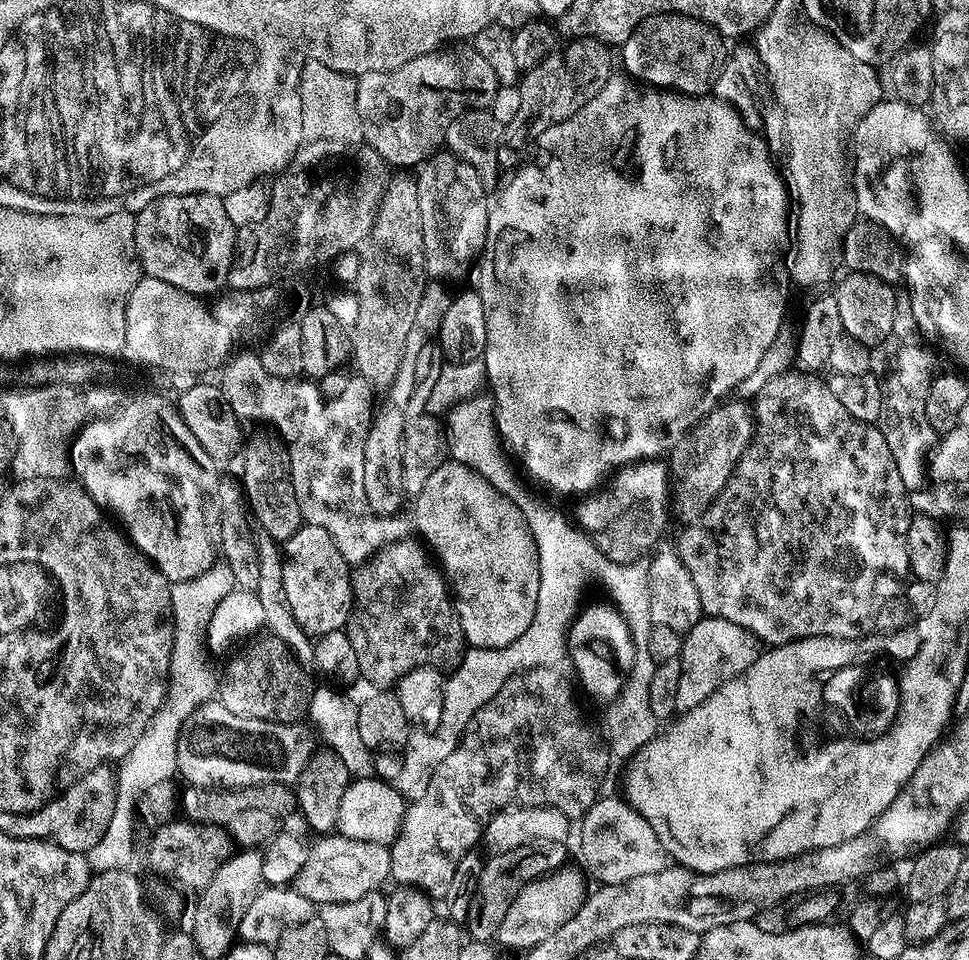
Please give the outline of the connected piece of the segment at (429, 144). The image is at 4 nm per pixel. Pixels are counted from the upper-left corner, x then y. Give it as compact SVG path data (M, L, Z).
M431 50L423 56L402 62L388 72L367 72L356 80L356 119L363 143L368 143L386 163L397 164L397 169L408 170L411 169L411 164L423 164L439 149L436 147L444 144L450 122L454 122L463 112L480 110L491 105L496 97L497 69L493 65L481 63L479 76L458 53L442 51L444 50Z

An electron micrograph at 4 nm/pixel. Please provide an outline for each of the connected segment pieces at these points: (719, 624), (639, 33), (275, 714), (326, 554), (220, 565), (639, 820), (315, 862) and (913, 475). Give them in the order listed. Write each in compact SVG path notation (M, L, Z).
M717 616L702 618L691 630L683 633L680 642L677 709L687 710L694 704L702 703L726 680L747 670L761 651L761 641L750 630L734 622L720 620Z
M648 16L622 46L623 71L648 86L699 96L709 91L708 79L716 64L716 40L718 36L713 29L689 16Z
M264 634L256 639L260 638L261 640L256 640L253 644L245 643L245 648L237 656L229 658L228 665L220 676L218 703L226 706L230 714L238 714L238 718L258 718L275 724L300 724L307 717L310 698L314 691L314 683L312 684L311 678L308 677L309 669L297 660L280 637Z
M305 523L290 539L283 541L282 559L284 601L288 603L296 625L313 638L341 631L350 607L350 568L330 534Z
M213 562L208 569L202 574L198 574L189 580L178 580L172 584L176 589L176 608L172 611L172 643L176 646L176 660L168 660L166 669L166 698L170 703L182 703L186 698L187 707L195 707L197 704L203 704L209 699L208 696L208 656L204 653L206 649L206 641L208 639L208 627L210 626L210 618L214 614L214 610L218 606L218 602L222 602L222 598L226 598L226 594L234 591L236 579L230 570L230 566L223 562Z
M617 798L617 800L597 799L584 815L584 819L579 821L578 828L580 828L580 856L584 859L583 871L591 879L593 876L597 880L595 882L597 885L621 884L630 878L642 878L642 874L654 874L669 867L669 854L662 846L662 842L658 842L658 834L654 834L650 822L646 822L646 818L642 818L642 814L635 812L622 798Z
M324 834L315 845L311 845L308 861L298 870L294 879L294 889L302 898L310 898L314 905L333 904L334 902L354 902L366 894L377 891L380 883L389 879L392 870L392 853L383 844L362 842L354 838L346 838L339 834Z
M900 302L896 305L891 330L868 354L868 372L876 380L880 391L878 427L882 438L886 438L886 446L890 446L890 454L894 454L894 466L898 466L898 478L902 478L905 489L908 490L923 486L924 476L926 480L926 457L938 443L938 434L929 426L926 418L926 394L930 383L930 371L928 372L928 348L924 345L923 339L925 340L925 337L916 325L916 319L912 317L911 303Z

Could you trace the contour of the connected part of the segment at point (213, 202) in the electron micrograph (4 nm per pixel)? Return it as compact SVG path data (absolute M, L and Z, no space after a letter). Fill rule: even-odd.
M205 192L182 194L181 196L160 196L135 213L136 225L132 234L135 259L144 267L144 276L153 276L168 282L170 286L189 293L193 297L203 297L203 292L219 293L225 287L228 270L232 267L232 257L236 250L237 228L226 218L226 206L219 196Z

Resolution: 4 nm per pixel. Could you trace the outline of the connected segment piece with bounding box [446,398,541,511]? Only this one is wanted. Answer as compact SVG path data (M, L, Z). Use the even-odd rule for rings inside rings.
M488 398L482 399L467 400L448 412L446 435L451 459L457 464L464 464L467 468L473 468L475 472L482 474L482 478L486 478L486 482L490 482L490 486L494 486L506 498L514 498L514 502L518 502L518 510L524 511L526 502L528 506L537 508L541 501L526 486L518 486L521 477L512 469L512 464L508 461L509 453L501 441L499 432L496 431L493 401ZM512 482L514 482L514 492L510 492Z

